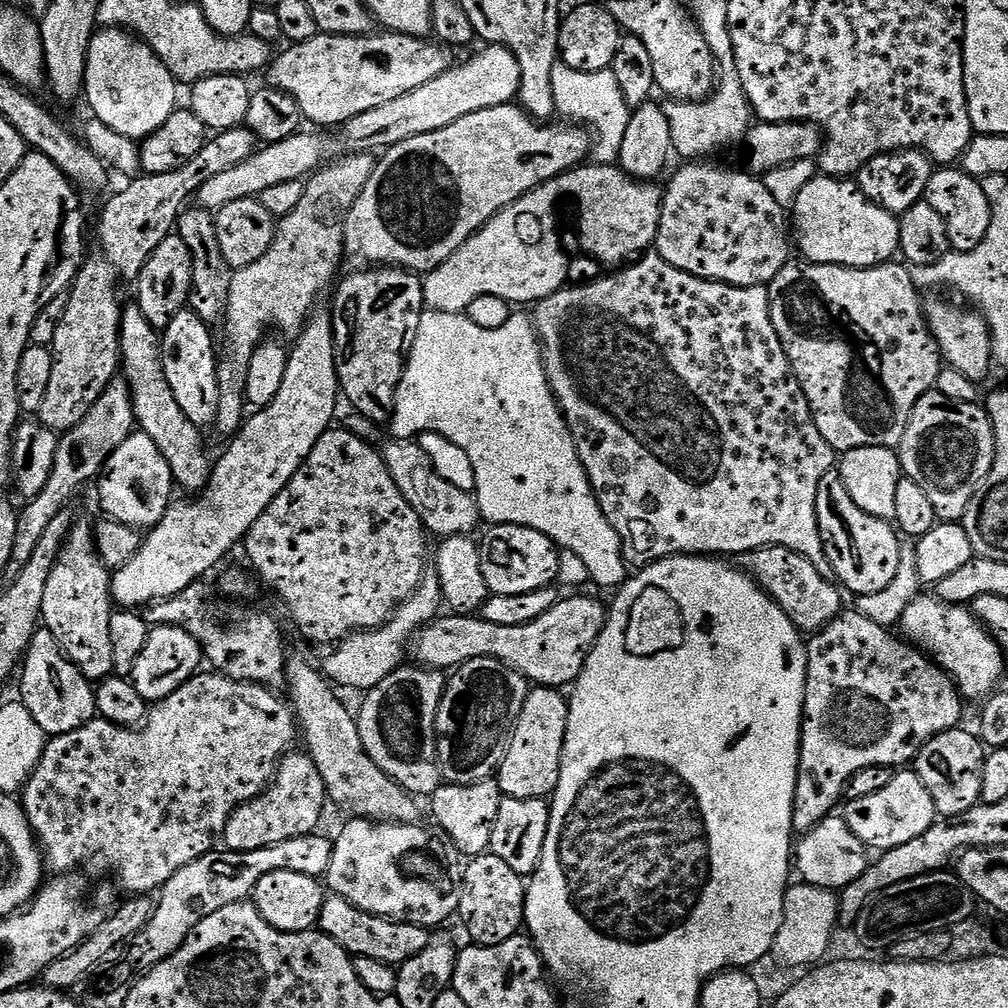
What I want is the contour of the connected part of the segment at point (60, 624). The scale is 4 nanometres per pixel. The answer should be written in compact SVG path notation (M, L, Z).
M77 523L68 533L64 541L64 551L60 553L54 570L50 570L50 578L46 578L46 594L42 594L43 627L49 628L58 642L58 646L68 657L69 662L78 666L78 670L86 679L101 682L114 673L114 650L110 643L110 618L114 611L112 599L112 578L109 569L96 555L96 537L93 529Z

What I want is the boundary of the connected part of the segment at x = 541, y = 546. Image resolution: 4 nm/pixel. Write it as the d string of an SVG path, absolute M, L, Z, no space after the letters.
M494 524L479 541L482 575L493 596L498 594L530 594L534 590L553 587L559 574L561 549L549 536L526 526Z

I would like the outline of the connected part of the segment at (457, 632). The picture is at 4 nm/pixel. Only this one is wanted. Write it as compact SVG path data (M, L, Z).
M572 594L569 600L564 598L557 599L556 605L550 610L546 610L546 614L542 614L542 618L534 618L534 622L526 622L526 626L494 626L494 622L486 622L479 615L475 616L454 616L451 614L441 614L432 620L430 623L425 624L414 637L414 652L416 648L416 660L417 665L434 668L437 670L455 670L460 665L470 662L474 658L494 658L498 662L502 662L506 666L515 668L517 672L521 672L525 678L527 678L533 685L543 686L545 688L555 688L557 690L567 689L569 686L576 683L578 677L582 674L582 666L586 666L586 658L590 654L590 650L598 642L598 638L602 634L604 629L604 617L606 615L606 604L600 600L595 600L592 596L576 596L580 594Z

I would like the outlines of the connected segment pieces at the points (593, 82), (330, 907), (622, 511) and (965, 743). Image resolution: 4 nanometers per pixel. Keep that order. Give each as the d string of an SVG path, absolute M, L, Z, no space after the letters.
M557 62L550 74L550 86L554 90L554 106L557 113L589 129L594 137L591 159L598 164L615 165L620 158L626 126L630 126L632 109L628 107L626 98L622 98L622 90L618 90L618 81L614 78L612 69L587 72L574 70L574 66Z
M332 894L325 899L320 911L319 931L329 936L338 946L345 948L353 957L369 956L380 960L383 964L399 966L405 964L414 954L422 954L426 950L430 939L427 928L420 928L417 924L402 924L394 920L385 920L382 916L375 916L362 911L346 898Z
M655 254L641 255L632 263L627 265L629 268L625 272L604 276L593 284L584 284L581 288L565 286L534 308L536 335L540 337L540 351L544 353L548 385L574 438L578 458L598 498L598 506L606 522L610 522L620 536L625 561L632 566L643 566L653 560L685 554L723 554L732 558L732 555L735 557L759 548L782 546L814 562L814 570L818 570L818 574L831 577L833 571L824 557L816 503L818 482L837 467L838 453L828 445L826 438L822 438L822 434L818 434L818 426L812 421L806 394L792 373L778 330L774 330L767 287L739 288L717 280L703 280L670 266L670 262Z
M964 726L948 728L938 734L926 746L922 746L914 761L916 776L930 790L930 798L934 798L936 815L940 818L966 814L966 810L981 803L982 766L986 749L980 743L975 731L967 732Z

